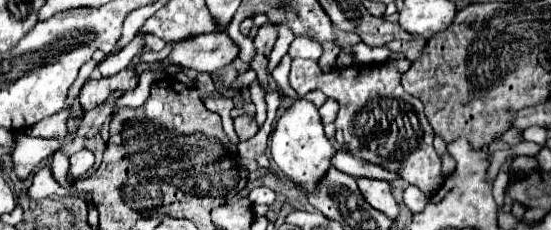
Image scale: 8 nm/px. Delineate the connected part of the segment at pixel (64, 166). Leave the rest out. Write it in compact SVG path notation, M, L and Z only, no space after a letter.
M56 151L50 159L50 169L52 169L52 175L56 177L56 181L70 190L72 193L78 193L77 189L68 181L66 181L66 175L68 175L68 157L62 155L62 151Z

